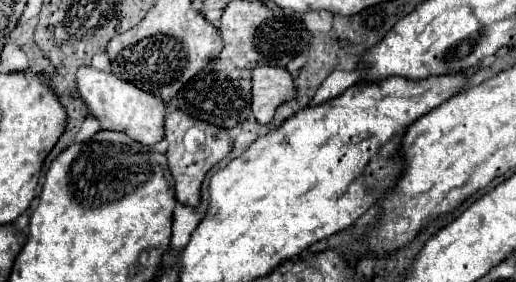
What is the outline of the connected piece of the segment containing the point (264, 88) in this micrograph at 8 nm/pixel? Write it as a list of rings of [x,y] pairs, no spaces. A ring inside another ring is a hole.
[[[256,67],[252,71],[252,113],[260,125],[268,125],[280,103],[296,95],[292,75],[284,67]]]

